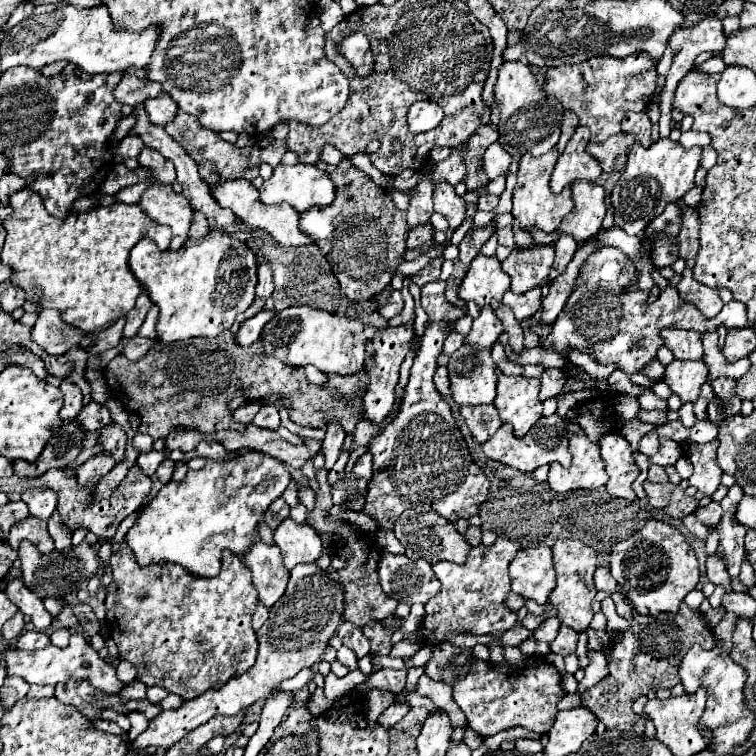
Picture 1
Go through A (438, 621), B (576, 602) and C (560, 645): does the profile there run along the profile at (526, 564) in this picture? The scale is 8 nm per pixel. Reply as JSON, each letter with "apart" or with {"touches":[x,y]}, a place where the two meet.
{"A":{"touches":[508,567]},"B":{"touches":[554,572]},"C":"apart"}

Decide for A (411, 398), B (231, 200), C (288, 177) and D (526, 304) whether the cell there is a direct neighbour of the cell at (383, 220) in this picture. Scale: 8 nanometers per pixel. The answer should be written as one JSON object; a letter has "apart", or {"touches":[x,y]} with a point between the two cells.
{"A":"apart","B":{"touches":[304,232]},"C":{"touches":[328,204]},"D":"apart"}

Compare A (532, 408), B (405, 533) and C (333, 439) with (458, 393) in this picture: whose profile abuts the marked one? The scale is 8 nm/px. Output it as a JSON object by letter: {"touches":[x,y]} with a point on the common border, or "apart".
{"A":{"touches":[496,385]},"B":"apart","C":"apart"}

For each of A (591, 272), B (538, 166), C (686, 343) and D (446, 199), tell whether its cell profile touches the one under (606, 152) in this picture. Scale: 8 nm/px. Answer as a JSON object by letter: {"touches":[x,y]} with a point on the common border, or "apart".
{"A":"apart","B":"apart","C":"apart","D":"apart"}

